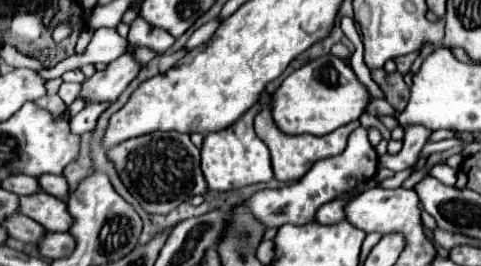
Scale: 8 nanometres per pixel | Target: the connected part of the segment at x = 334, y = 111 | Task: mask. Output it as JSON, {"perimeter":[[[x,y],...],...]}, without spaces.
{"perimeter":[[[324,55],[290,73],[270,95],[268,107],[276,127],[286,135],[326,135],[358,119],[368,105],[368,97],[368,89],[340,57]]]}

